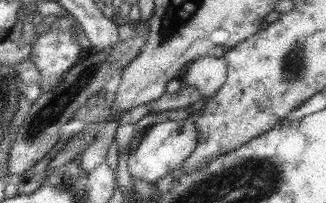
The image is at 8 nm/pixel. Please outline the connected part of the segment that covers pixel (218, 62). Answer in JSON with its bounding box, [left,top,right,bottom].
[180,56,226,98]

